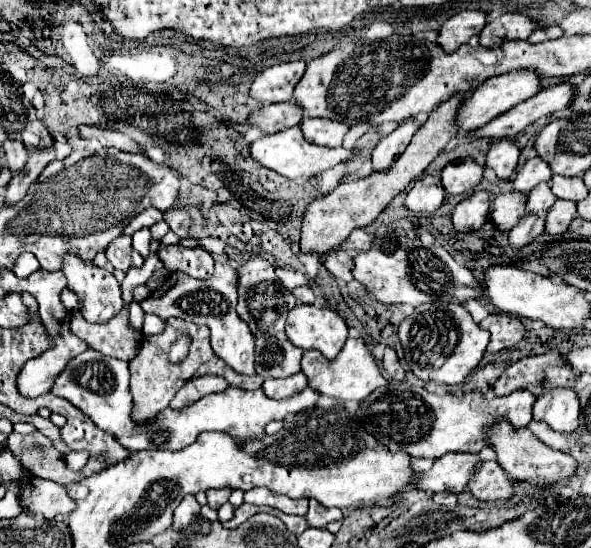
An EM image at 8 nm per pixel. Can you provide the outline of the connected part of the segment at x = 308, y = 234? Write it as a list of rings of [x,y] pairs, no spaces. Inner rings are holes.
[[[451,95],[451,99],[445,99],[439,103],[435,111],[429,113],[427,121],[417,129],[413,135],[407,151],[395,161],[395,165],[385,171],[385,173],[371,173],[365,179],[355,179],[349,183],[341,183],[333,193],[315,199],[303,217],[303,227],[301,227],[301,253],[317,253],[325,255],[333,247],[341,245],[347,241],[351,231],[355,227],[367,227],[371,225],[377,215],[391,203],[395,195],[405,191],[425,169],[427,165],[447,147],[447,143],[455,137],[455,111],[459,109],[459,103],[463,103],[465,95]]]

